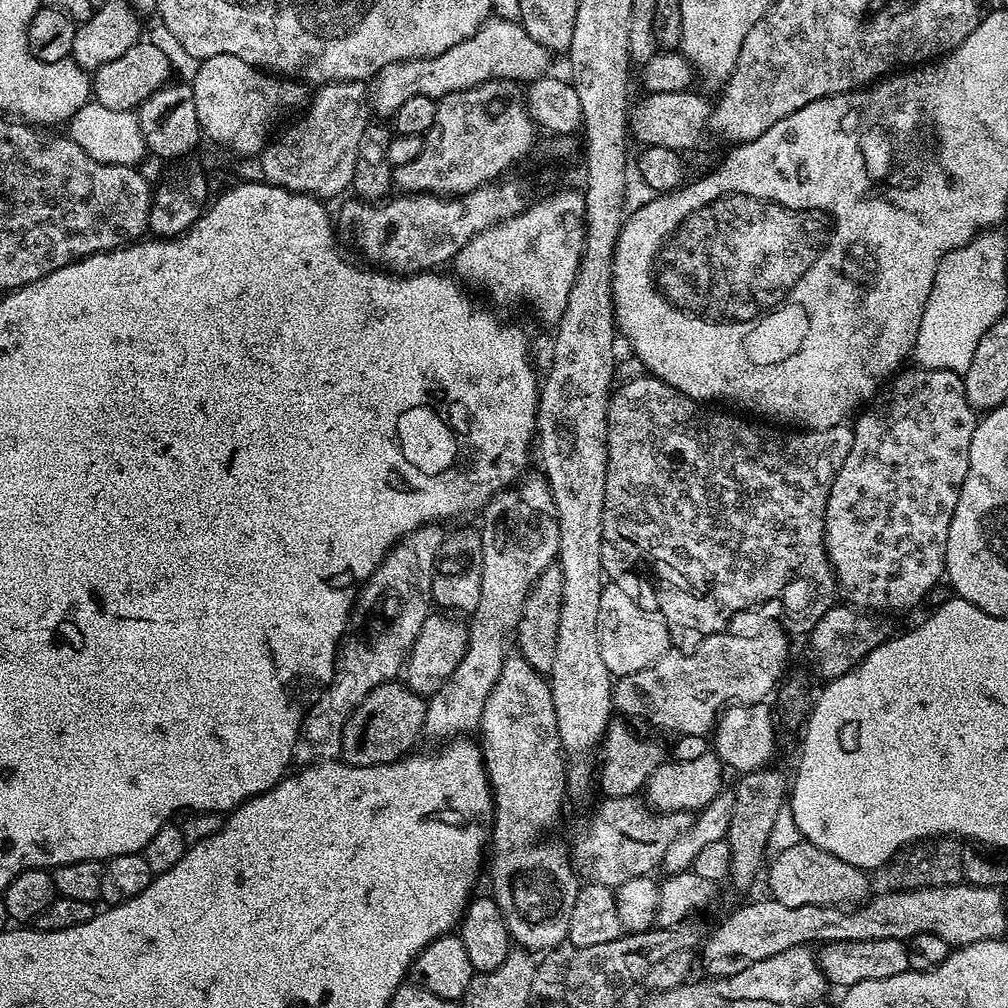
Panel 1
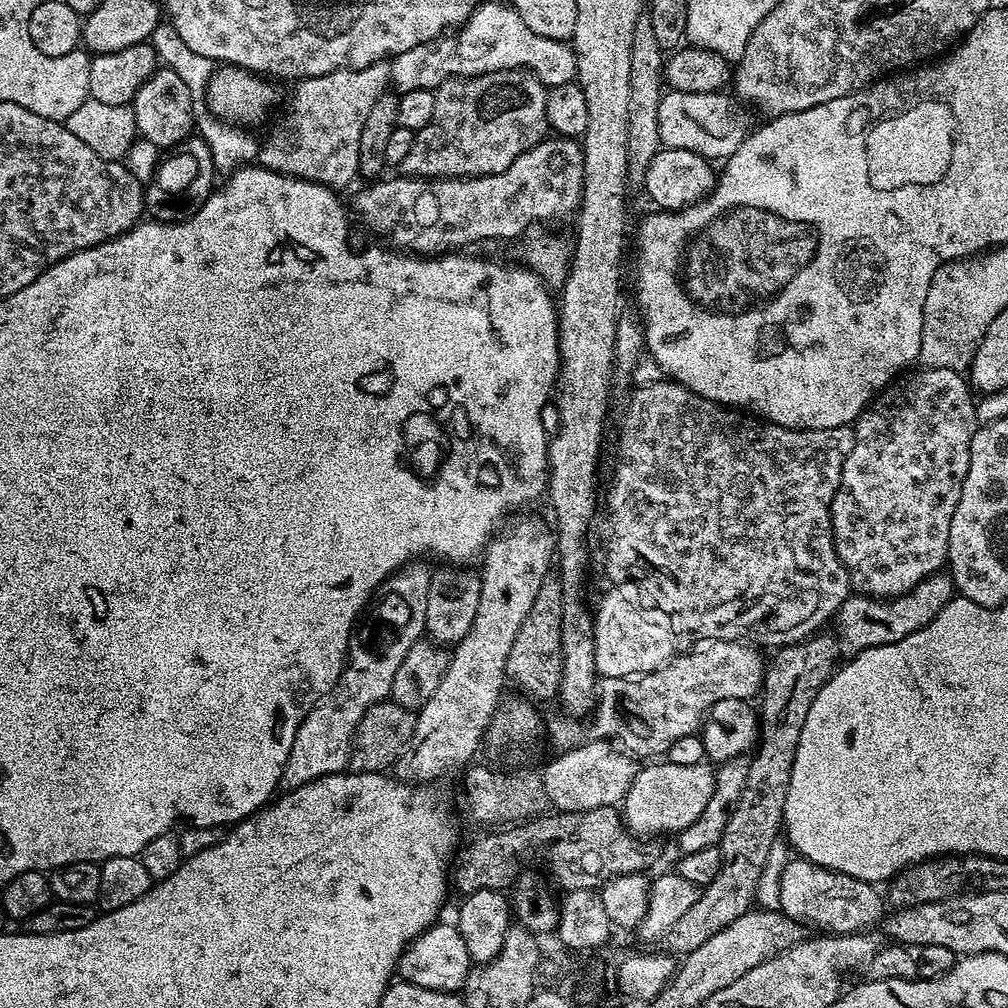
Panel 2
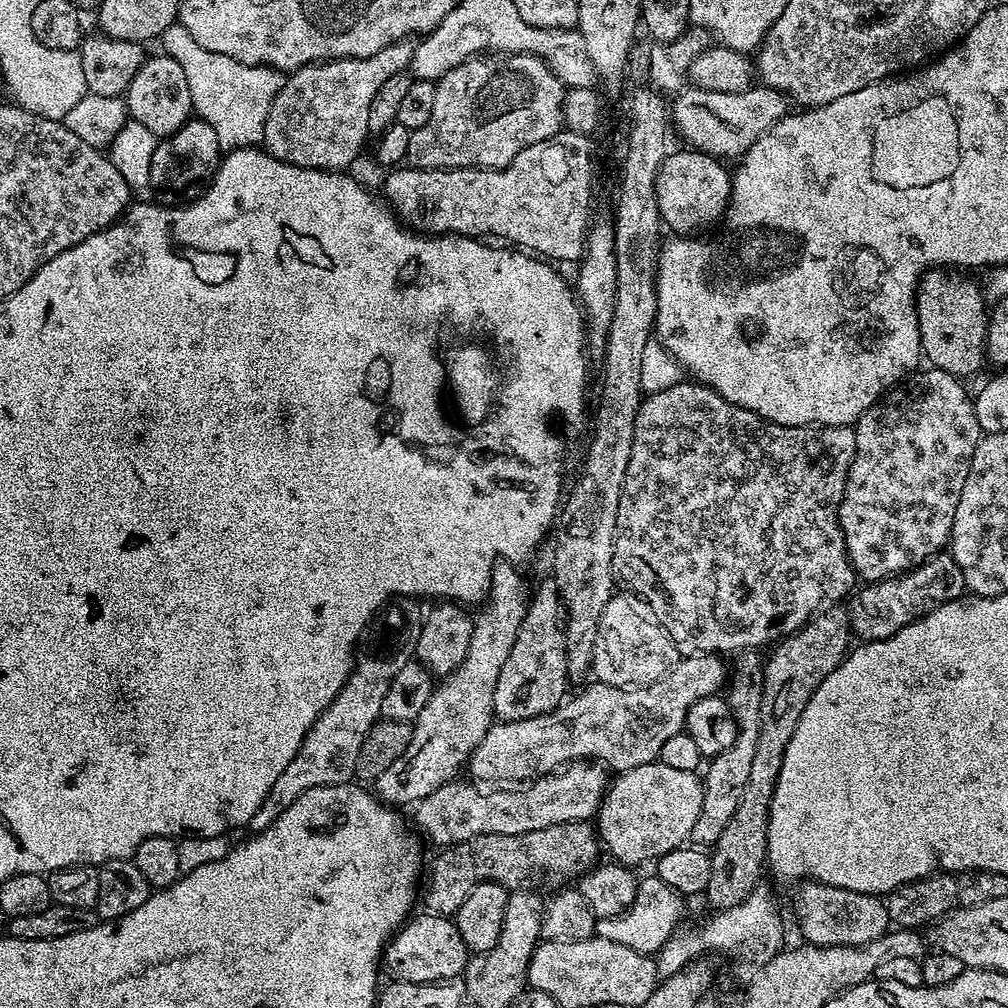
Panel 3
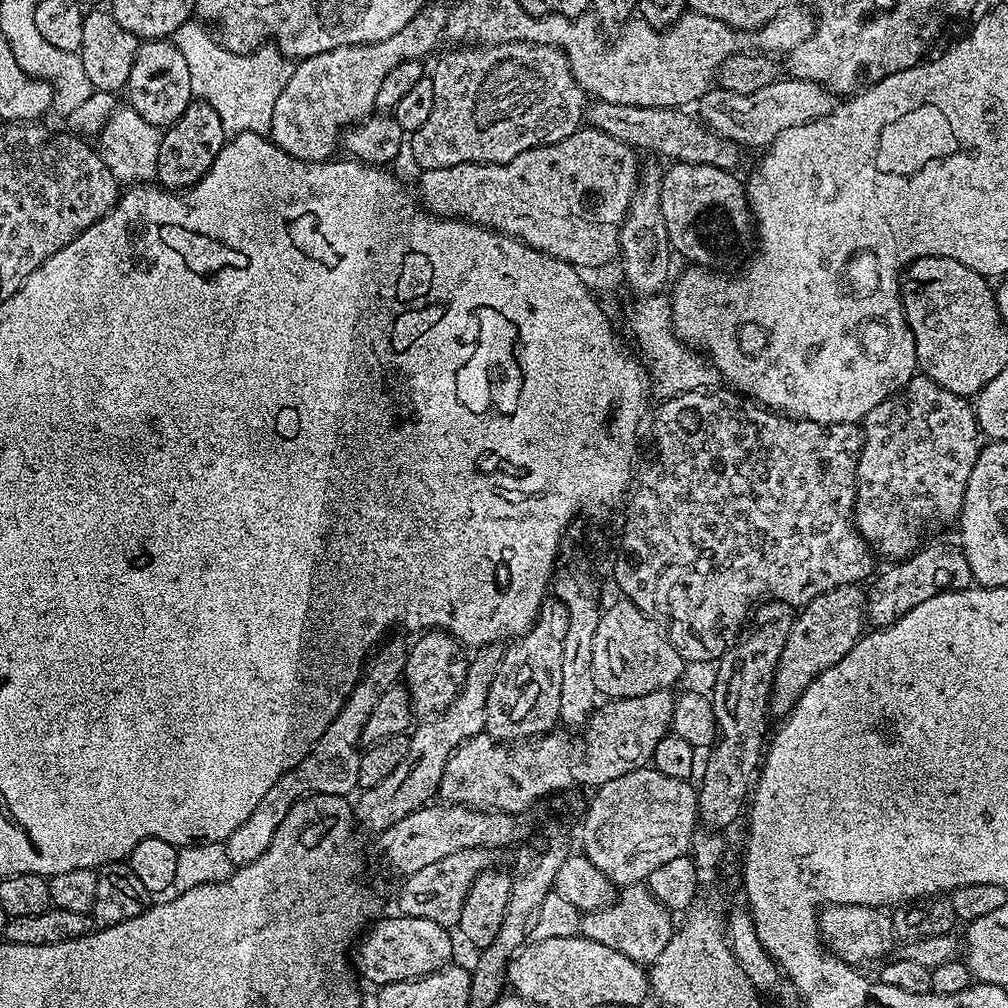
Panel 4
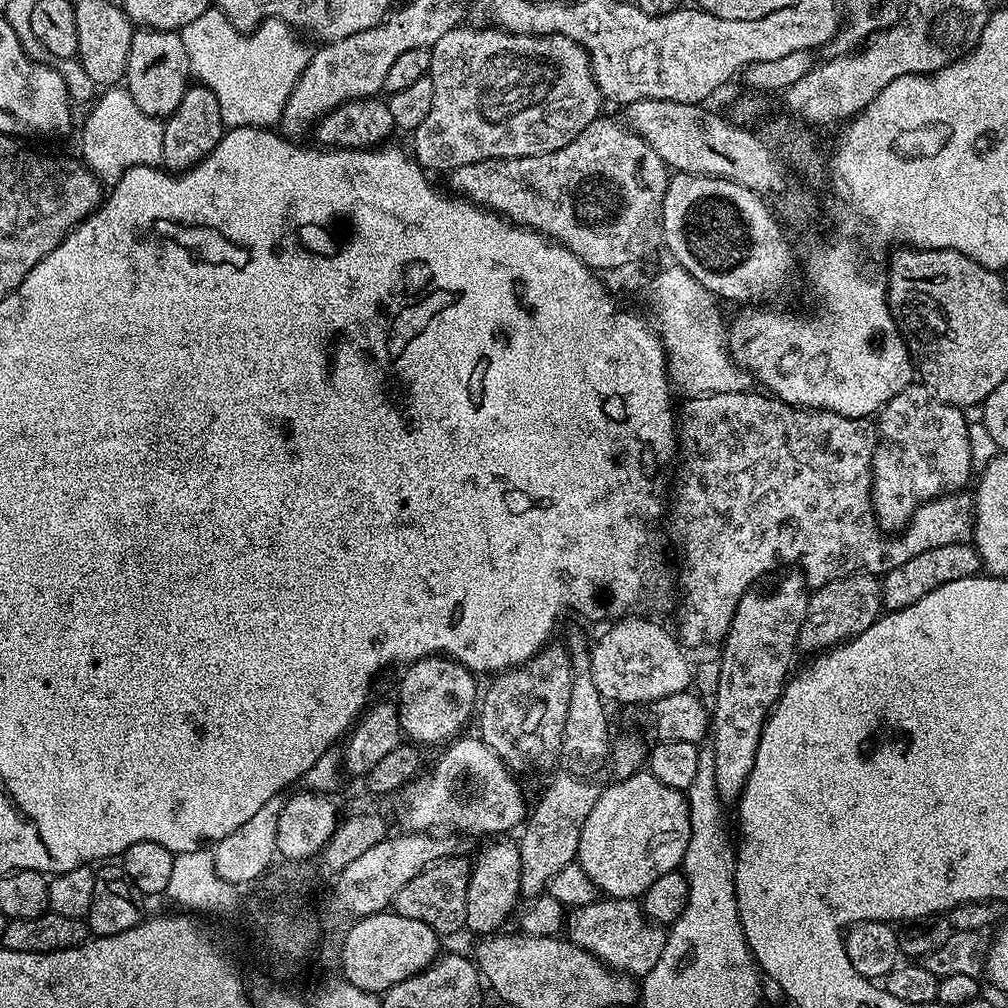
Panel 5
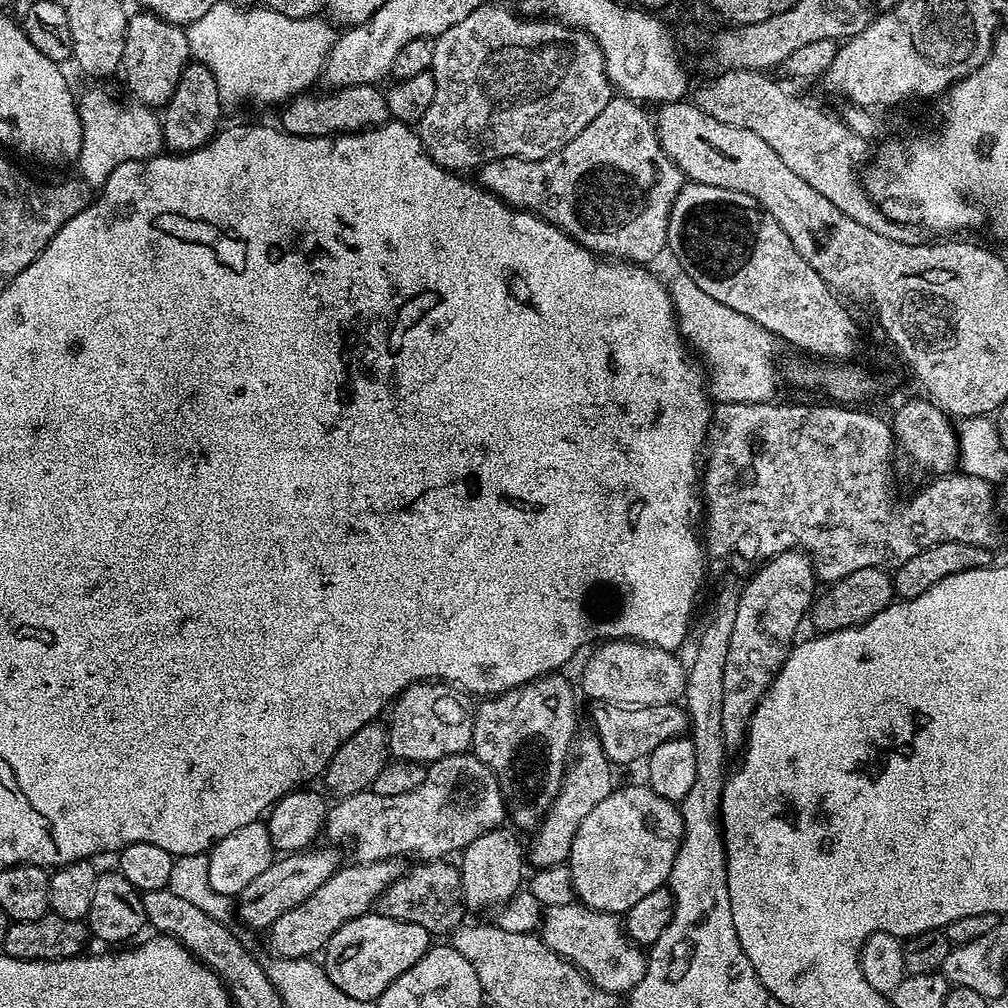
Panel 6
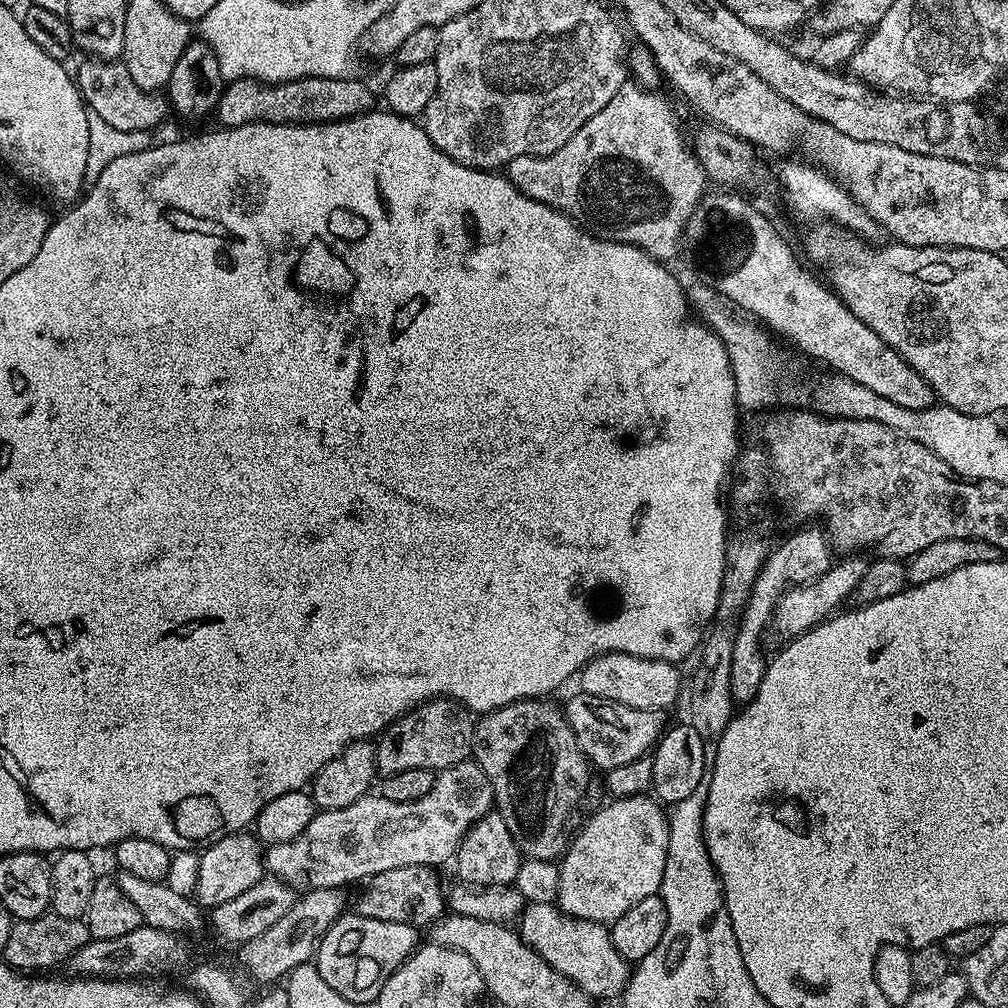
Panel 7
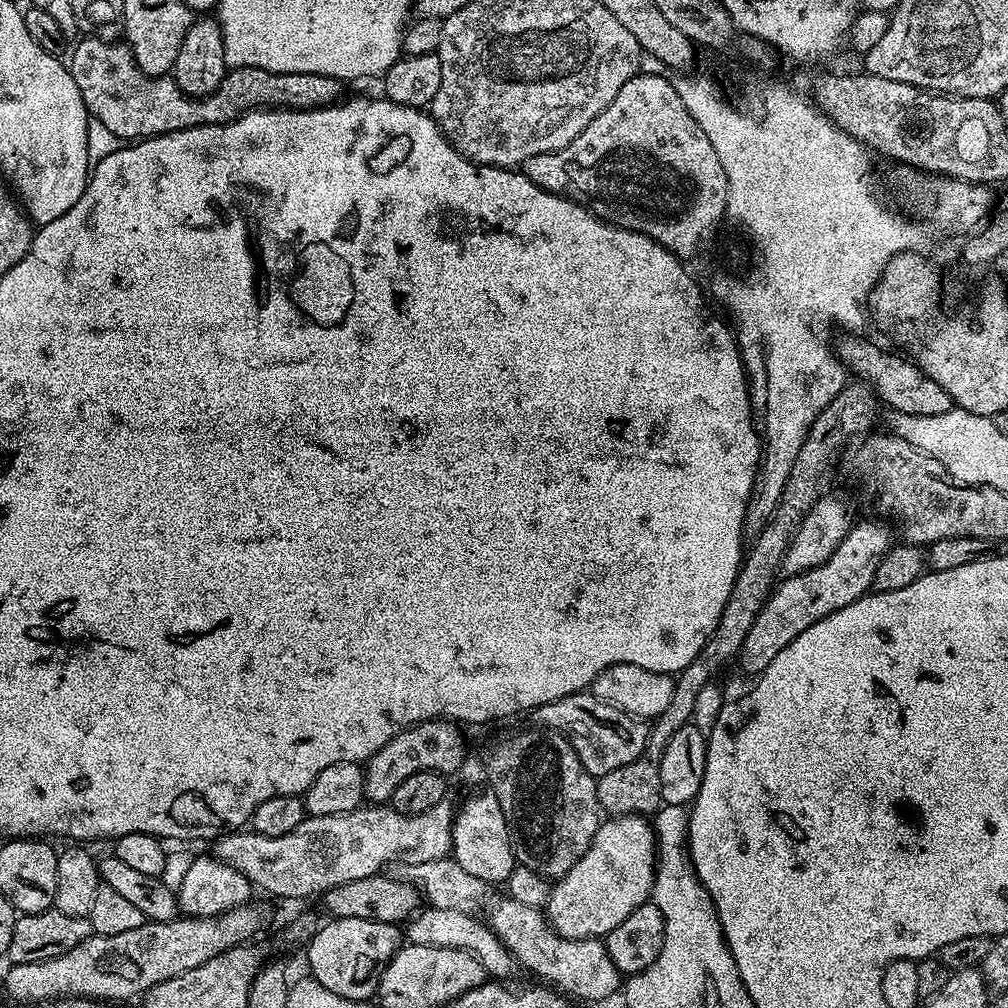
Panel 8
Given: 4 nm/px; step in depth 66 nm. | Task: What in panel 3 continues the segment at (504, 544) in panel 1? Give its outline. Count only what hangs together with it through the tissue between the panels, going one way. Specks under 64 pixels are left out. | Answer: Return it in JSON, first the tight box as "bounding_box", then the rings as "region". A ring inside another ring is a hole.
{"bounding_box":[374,562,529,806],"region":[[[507,562],[492,566],[492,581],[488,587],[488,598],[475,617],[470,634],[470,650],[456,671],[443,677],[433,687],[432,696],[422,706],[422,714],[411,725],[410,746],[387,770],[374,781],[375,795],[389,806],[409,804],[415,806],[422,798],[434,794],[438,786],[449,784],[461,775],[473,750],[486,738],[494,723],[494,686],[498,686],[498,674],[510,658],[514,638],[518,638],[518,626],[528,609],[529,593],[524,593],[521,569]]]}

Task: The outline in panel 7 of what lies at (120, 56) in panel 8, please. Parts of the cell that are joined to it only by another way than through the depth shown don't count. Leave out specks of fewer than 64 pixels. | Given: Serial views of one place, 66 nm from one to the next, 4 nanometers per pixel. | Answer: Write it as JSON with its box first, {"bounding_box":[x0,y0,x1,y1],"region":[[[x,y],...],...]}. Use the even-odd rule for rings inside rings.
{"bounding_box":[75,58,373,131],"region":[[[84,58],[80,69],[75,69],[76,87],[84,103],[108,125],[117,130],[144,131],[155,130],[167,116],[170,116],[170,105],[163,95],[142,90],[134,78],[130,78],[130,70],[120,60],[97,60]],[[307,76],[306,78],[298,78],[290,82],[282,82],[281,84],[264,84],[261,80],[254,78],[242,78],[241,80],[230,80],[225,83],[222,98],[216,103],[216,111],[214,113],[215,123],[222,128],[237,128],[238,126],[246,126],[247,124],[330,124],[334,120],[349,120],[351,116],[361,116],[364,112],[373,111],[372,92],[357,78],[322,78],[321,76]]]}

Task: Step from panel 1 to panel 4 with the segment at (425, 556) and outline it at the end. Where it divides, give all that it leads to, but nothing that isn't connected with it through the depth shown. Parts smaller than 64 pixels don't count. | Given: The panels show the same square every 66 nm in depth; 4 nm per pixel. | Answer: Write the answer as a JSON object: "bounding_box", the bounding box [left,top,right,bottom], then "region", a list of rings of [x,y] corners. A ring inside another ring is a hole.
{"bounding_box":[226,650,408,866],"region":[[[404,650],[379,651],[373,651],[369,655],[360,673],[360,680],[346,698],[340,713],[330,722],[330,726],[326,726],[322,738],[318,738],[310,754],[306,754],[306,758],[302,758],[298,766],[282,774],[282,778],[278,778],[278,782],[274,782],[274,786],[270,786],[269,792],[262,797],[262,802],[258,802],[254,814],[250,814],[250,818],[246,818],[246,822],[242,822],[242,826],[238,826],[238,830],[234,830],[234,834],[228,836],[226,841],[228,858],[234,866],[254,862],[254,858],[258,858],[265,852],[274,838],[274,830],[282,826],[282,818],[286,818],[290,806],[294,806],[303,796],[334,794],[348,798],[351,797],[352,791],[355,793],[360,788],[358,766],[362,726],[366,726],[366,718],[370,718],[378,698],[382,698],[382,694],[386,694],[386,690],[394,687],[403,677],[408,657],[407,651]]]}

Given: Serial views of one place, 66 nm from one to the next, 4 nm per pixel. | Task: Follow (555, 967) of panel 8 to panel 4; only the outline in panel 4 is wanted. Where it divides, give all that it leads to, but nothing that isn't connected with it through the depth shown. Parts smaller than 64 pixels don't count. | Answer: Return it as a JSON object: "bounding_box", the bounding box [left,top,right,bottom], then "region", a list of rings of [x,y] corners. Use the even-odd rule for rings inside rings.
{"bounding_box":[580,883,674,966],"region":[[[647,883],[630,884],[617,895],[616,901],[610,906],[583,913],[580,932],[594,942],[602,942],[602,946],[610,946],[610,950],[626,954],[626,958],[634,962],[650,966],[656,961],[656,956],[666,946],[666,942],[670,942],[674,931],[672,920],[673,913],[654,898]]]}

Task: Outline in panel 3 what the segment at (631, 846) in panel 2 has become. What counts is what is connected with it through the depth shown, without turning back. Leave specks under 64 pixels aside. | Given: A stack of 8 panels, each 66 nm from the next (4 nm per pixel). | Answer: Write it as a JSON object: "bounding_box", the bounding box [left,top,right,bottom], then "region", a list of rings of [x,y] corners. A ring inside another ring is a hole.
{"bounding_box":[422,822,598,918],"region":[[[588,822],[555,824],[546,830],[530,830],[530,834],[486,834],[463,840],[437,851],[440,853],[432,869],[426,872],[422,904],[424,900],[429,913],[452,918],[462,902],[466,902],[466,894],[485,882],[501,884],[509,890],[536,890],[541,887],[539,884],[549,884],[552,890],[560,890],[593,867],[596,848],[598,836]]]}

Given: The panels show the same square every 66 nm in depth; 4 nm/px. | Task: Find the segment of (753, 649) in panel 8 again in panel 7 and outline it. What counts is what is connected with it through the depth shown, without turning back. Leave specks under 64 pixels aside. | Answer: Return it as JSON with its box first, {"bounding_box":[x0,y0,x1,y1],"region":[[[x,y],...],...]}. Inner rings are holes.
{"bounding_box":[771,554,869,642],"region":[[[852,554],[847,558],[837,559],[832,567],[826,570],[826,574],[813,580],[807,580],[804,584],[793,584],[788,591],[782,594],[782,598],[772,611],[771,631],[773,633],[776,631],[781,636],[781,641],[787,642],[793,636],[801,636],[816,625],[823,624],[841,607],[839,604],[847,596],[851,597],[855,593],[858,582],[862,580],[862,574],[869,565],[869,561],[863,560],[862,557],[863,555],[860,554]]]}

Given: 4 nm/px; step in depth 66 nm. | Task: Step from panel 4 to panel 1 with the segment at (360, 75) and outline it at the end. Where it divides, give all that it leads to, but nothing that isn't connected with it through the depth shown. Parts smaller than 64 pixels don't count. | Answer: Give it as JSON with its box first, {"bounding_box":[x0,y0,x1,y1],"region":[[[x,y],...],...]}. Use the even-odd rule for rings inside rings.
{"bounding_box":[258,80,370,202],"region":[[[347,80],[346,82],[334,82],[333,84],[319,85],[319,87],[311,93],[310,99],[306,107],[303,109],[302,115],[304,115],[304,117],[302,117],[297,124],[290,125],[289,128],[277,138],[277,140],[275,140],[275,138],[269,139],[266,145],[264,145],[263,151],[260,152],[258,156],[258,161],[260,161],[260,172],[264,175],[261,177],[263,177],[267,183],[273,184],[274,186],[285,188],[286,190],[297,192],[298,194],[315,196],[316,199],[321,202],[329,202],[328,200],[334,199],[335,196],[341,195],[340,197],[343,197],[345,195],[343,192],[345,191],[347,193],[352,187],[352,179],[354,178],[354,162],[358,158],[358,142],[362,138],[364,127],[370,122],[370,92],[366,87],[365,81]]]}

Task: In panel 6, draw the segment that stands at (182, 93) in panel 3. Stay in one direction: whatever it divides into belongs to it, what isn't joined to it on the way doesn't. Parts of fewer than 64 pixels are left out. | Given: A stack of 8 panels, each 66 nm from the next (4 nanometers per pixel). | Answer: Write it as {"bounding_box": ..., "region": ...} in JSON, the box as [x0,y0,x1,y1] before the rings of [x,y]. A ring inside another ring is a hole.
{"bounding_box":[122,10,190,110],"region":[[[136,10],[129,15],[126,26],[126,46],[122,50],[122,77],[141,105],[156,110],[167,104],[182,70],[190,63],[187,31],[179,24],[171,24],[152,12]]]}

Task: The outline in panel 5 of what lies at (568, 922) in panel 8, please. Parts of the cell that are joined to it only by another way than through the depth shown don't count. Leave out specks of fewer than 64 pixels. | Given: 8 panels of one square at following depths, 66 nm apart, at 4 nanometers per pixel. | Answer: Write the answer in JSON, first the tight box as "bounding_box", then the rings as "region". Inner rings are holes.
{"bounding_box":[576,770,689,900],"region":[[[641,770],[601,791],[594,810],[586,818],[586,826],[582,826],[576,860],[586,878],[605,897],[636,900],[662,874],[670,874],[683,865],[689,842],[687,795],[681,789],[658,782],[651,772]]]}

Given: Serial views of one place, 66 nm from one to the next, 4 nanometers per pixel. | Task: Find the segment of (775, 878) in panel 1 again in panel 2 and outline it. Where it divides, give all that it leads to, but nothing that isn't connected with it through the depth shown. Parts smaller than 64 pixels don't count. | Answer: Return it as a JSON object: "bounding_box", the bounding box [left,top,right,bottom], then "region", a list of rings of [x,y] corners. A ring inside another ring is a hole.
{"bounding_box":[778,858,886,934],"region":[[[803,858],[789,859],[778,878],[778,884],[779,911],[805,926],[813,924],[816,930],[828,934],[860,934],[871,929],[868,928],[871,924],[879,925],[886,915],[886,900],[877,885],[850,878]]]}

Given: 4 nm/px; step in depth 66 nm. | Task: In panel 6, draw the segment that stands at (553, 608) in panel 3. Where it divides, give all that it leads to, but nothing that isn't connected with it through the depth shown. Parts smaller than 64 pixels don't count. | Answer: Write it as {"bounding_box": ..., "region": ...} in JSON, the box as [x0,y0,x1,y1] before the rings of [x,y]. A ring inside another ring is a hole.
{"bounding_box":[470,674,578,830],"region":[[[564,674],[540,676],[537,680],[531,680],[529,684],[523,684],[517,688],[511,688],[510,690],[500,693],[499,696],[489,696],[481,699],[476,709],[476,721],[474,722],[474,734],[472,735],[472,747],[470,751],[473,756],[477,756],[478,759],[496,775],[496,781],[500,783],[500,793],[504,795],[507,819],[509,821],[513,820],[513,822],[517,824],[517,826],[515,825],[517,829],[528,828],[527,830],[534,830],[539,826],[541,820],[544,819],[544,815],[550,810],[550,806],[554,802],[554,798],[562,786],[564,772],[568,769],[568,762],[574,751],[574,741],[578,735],[578,729],[576,729],[577,689],[574,687],[574,684],[574,689],[572,689],[571,682],[568,681],[566,677],[560,675]]]}

